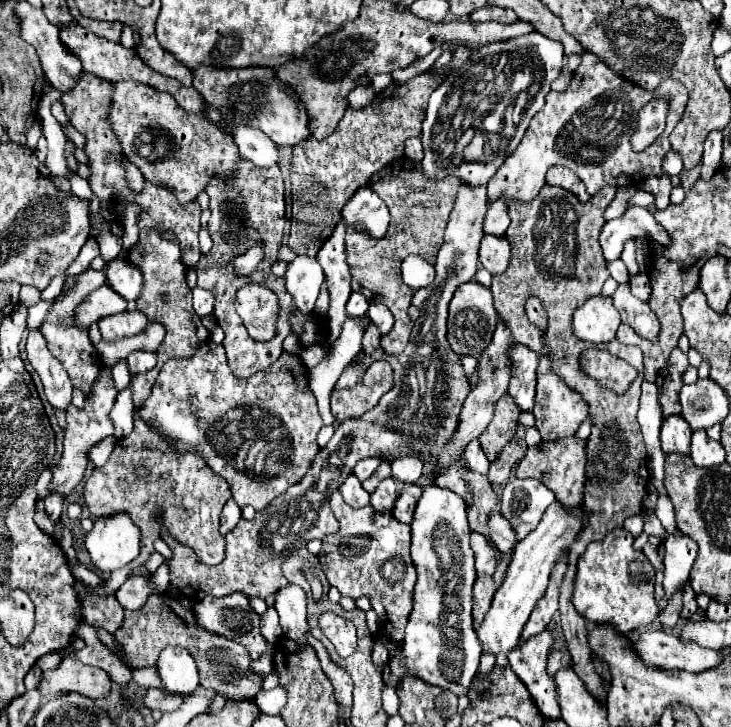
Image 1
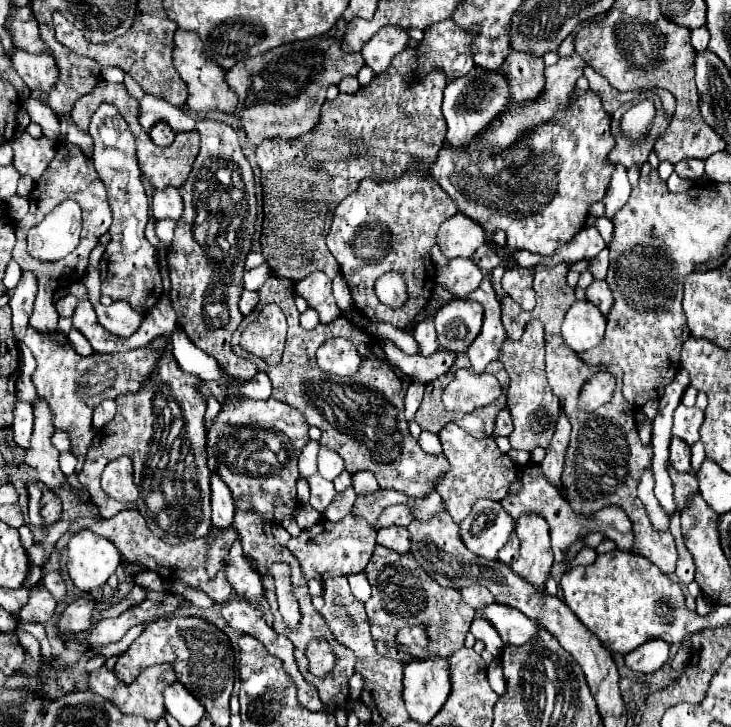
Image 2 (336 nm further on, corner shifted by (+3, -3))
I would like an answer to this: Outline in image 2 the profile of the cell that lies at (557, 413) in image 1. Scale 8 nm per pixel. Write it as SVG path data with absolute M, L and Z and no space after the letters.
M531 321L519 341L505 339L499 361L511 377L507 391L507 409L513 419L513 433L509 443L517 451L533 451L537 447L547 449L559 417L559 399L553 395L545 377L545 335L539 321Z

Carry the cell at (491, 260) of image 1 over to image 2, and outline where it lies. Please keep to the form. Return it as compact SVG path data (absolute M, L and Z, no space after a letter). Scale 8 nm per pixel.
M453 259L445 267L437 267L437 285L453 295L453 299L469 299L479 287L483 271L471 259Z

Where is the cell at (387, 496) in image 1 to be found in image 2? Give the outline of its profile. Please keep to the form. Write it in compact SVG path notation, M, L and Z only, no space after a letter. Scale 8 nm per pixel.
M357 471L357 473L353 473L351 475L351 483L353 483L353 489L355 489L357 495L365 495L365 493L371 493L371 491L379 489L375 475L371 475L369 471Z

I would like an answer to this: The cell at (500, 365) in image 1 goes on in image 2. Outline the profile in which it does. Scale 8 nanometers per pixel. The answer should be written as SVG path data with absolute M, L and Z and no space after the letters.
M391 505L387 507L379 519L373 523L373 527L379 531L383 527L391 527L391 525L397 525L397 527L407 527L407 523L411 523L413 515L411 515L411 507L407 505Z

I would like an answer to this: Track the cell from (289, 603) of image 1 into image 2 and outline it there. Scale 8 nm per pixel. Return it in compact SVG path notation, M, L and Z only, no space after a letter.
M237 539L227 555L227 565L225 565L225 579L229 585L235 589L235 593L243 599L249 601L259 601L263 599L263 585L261 577L249 567L247 559L243 557L241 541Z

